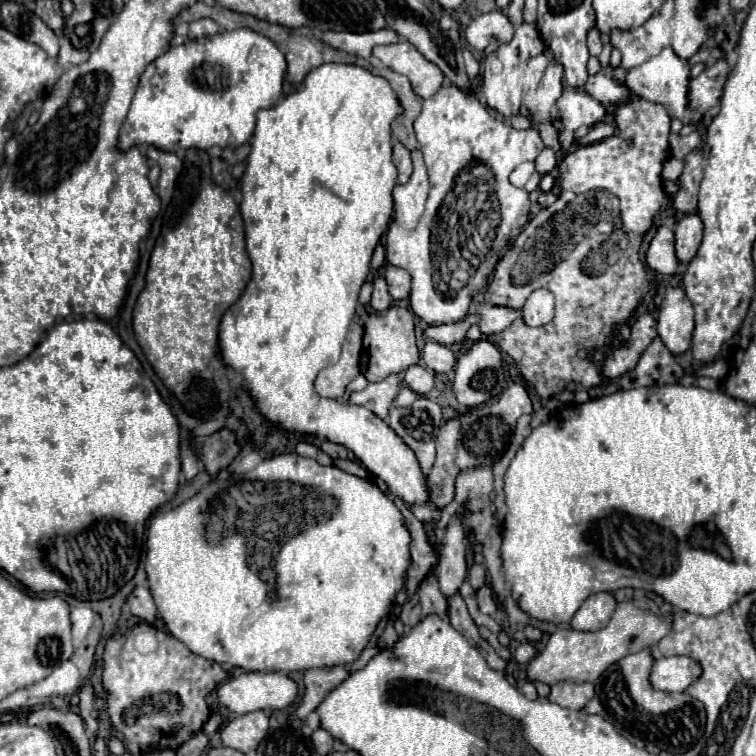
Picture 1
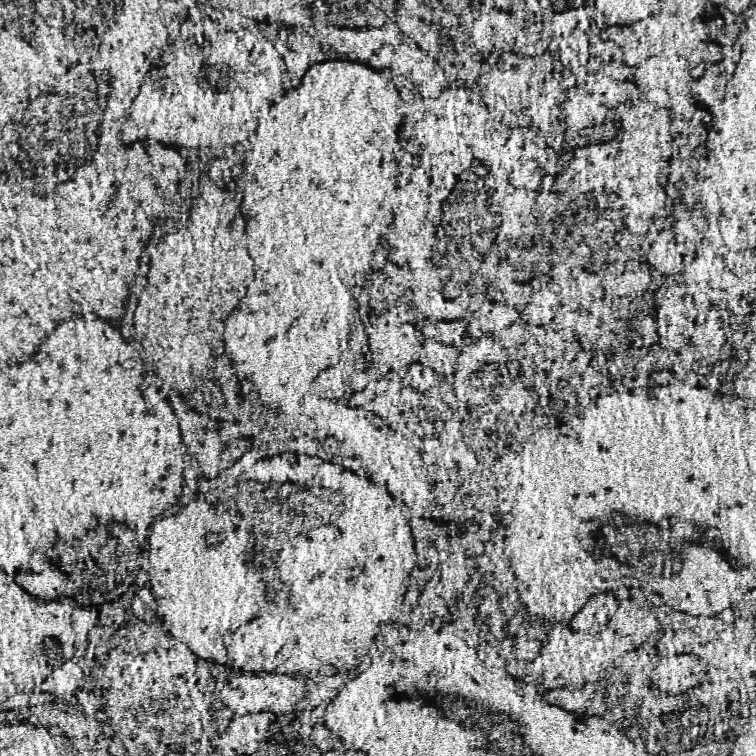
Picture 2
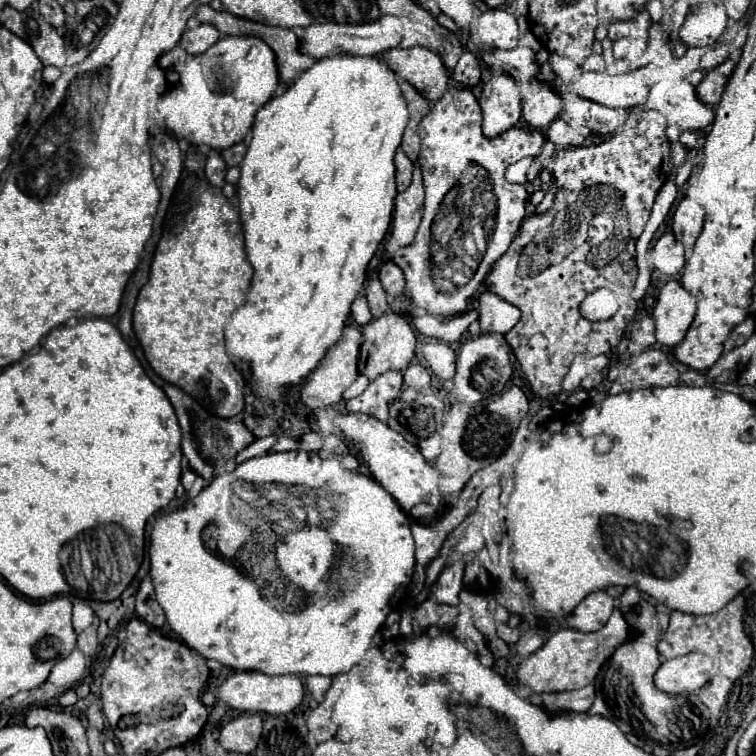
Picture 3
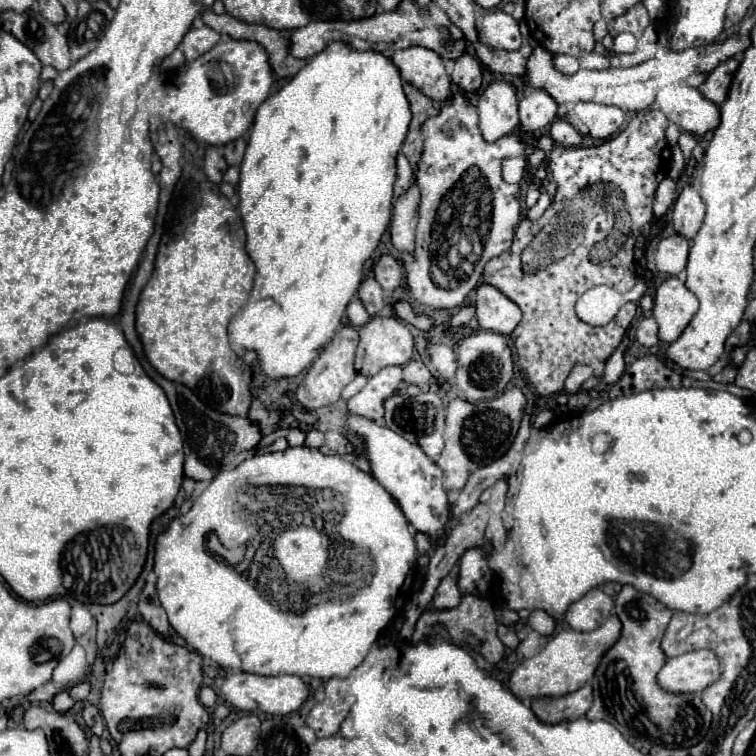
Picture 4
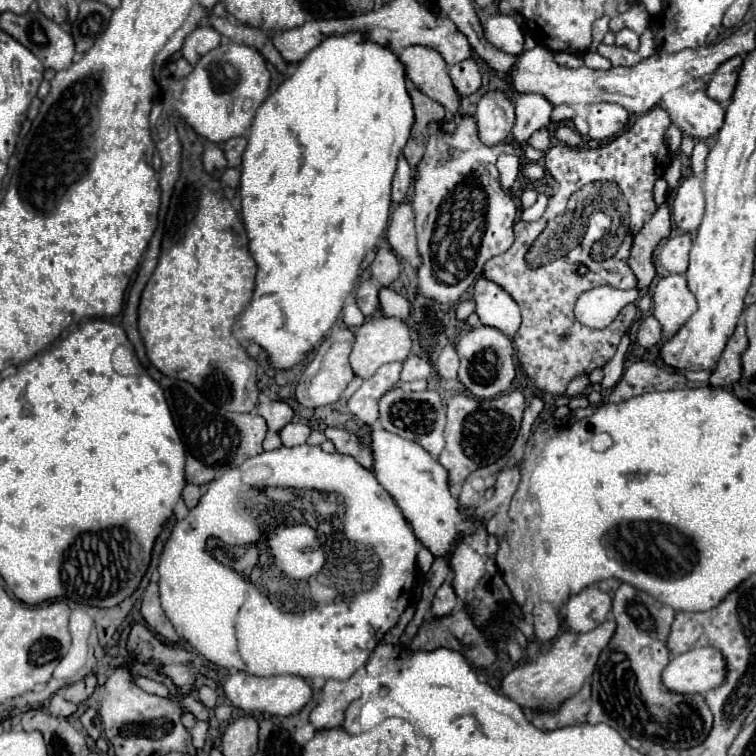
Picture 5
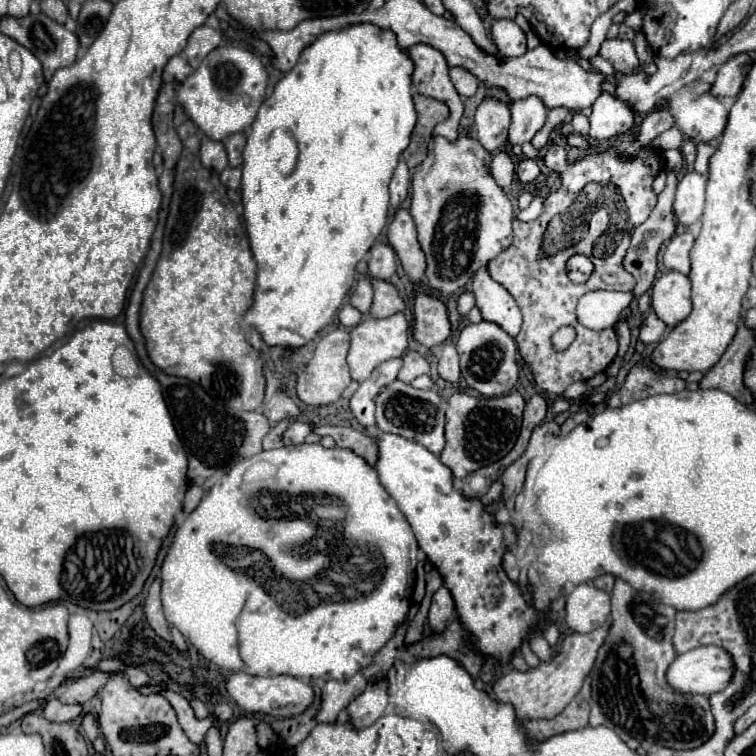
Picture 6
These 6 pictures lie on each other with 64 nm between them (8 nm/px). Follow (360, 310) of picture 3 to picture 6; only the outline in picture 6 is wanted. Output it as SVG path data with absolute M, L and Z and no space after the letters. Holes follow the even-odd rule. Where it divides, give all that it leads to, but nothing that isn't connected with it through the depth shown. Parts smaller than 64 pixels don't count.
M344 304L344 306L340 308L340 312L338 312L338 320L340 320L340 324L342 324L344 328L352 328L352 326L356 326L356 324L362 320L362 314L360 314L354 306Z

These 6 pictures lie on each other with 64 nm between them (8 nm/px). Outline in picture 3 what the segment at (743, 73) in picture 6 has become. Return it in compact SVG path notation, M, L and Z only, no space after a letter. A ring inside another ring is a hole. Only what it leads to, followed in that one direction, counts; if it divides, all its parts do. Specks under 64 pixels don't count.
M726 60L722 62L720 66L712 68L706 78L702 80L702 84L698 86L698 94L700 98L710 104L710 106L716 106L720 104L720 98L724 96L724 90L726 90L726 84L728 84L728 78L732 76L732 70L736 68L736 62L734 60Z

